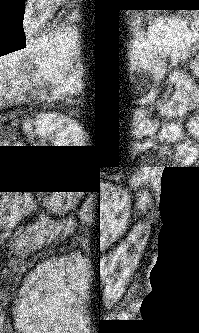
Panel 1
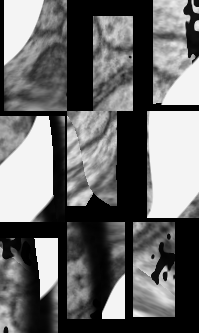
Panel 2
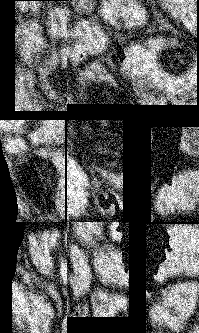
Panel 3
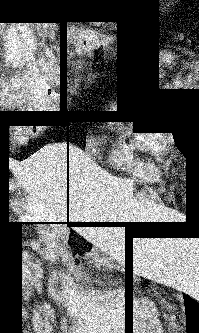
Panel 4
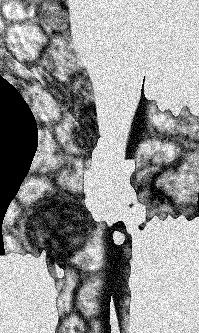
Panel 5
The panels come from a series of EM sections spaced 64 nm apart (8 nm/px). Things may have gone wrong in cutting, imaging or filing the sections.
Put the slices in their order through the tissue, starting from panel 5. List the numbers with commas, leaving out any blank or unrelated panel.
5, 4, 3, 1, 2

